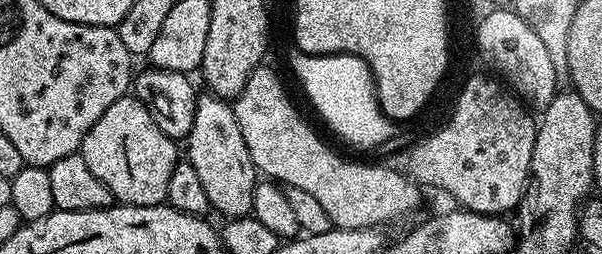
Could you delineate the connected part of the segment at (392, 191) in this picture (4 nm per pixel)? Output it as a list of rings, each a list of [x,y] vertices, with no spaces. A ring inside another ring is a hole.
[[[267,65],[259,66],[249,81],[245,81],[245,89],[241,89],[233,106],[256,172],[263,174],[264,171],[268,180],[280,185],[305,189],[305,193],[312,195],[325,208],[325,213],[329,213],[335,227],[382,228],[383,223],[391,223],[418,209],[420,184],[391,167],[382,167],[379,163],[354,163],[330,151],[319,140],[318,133],[299,116],[282,81]]]

